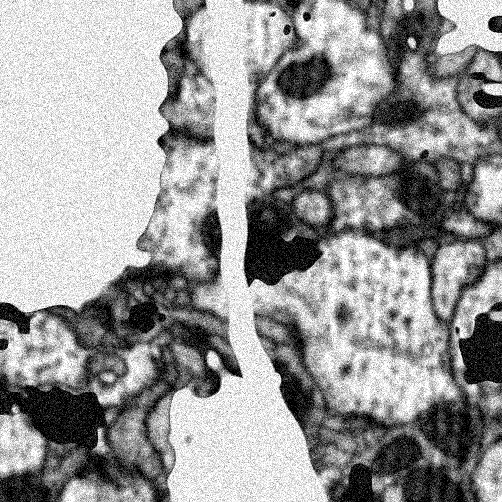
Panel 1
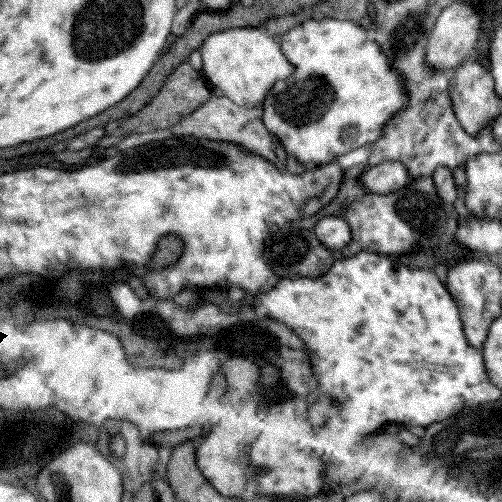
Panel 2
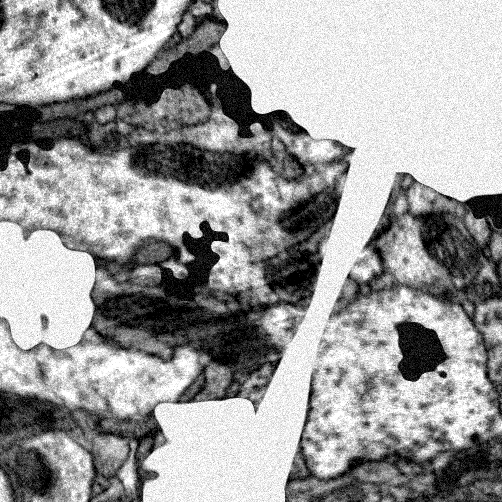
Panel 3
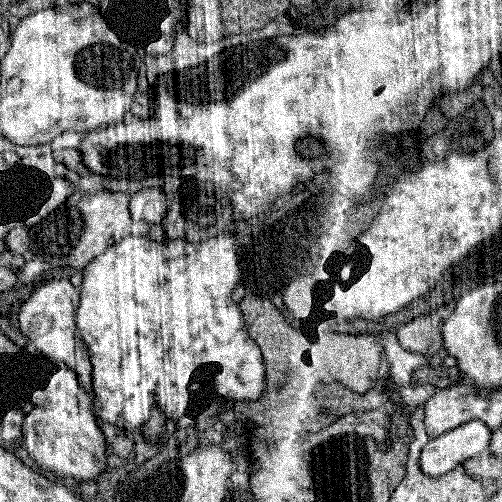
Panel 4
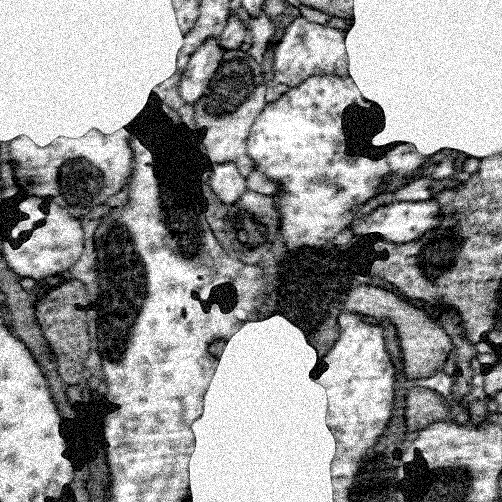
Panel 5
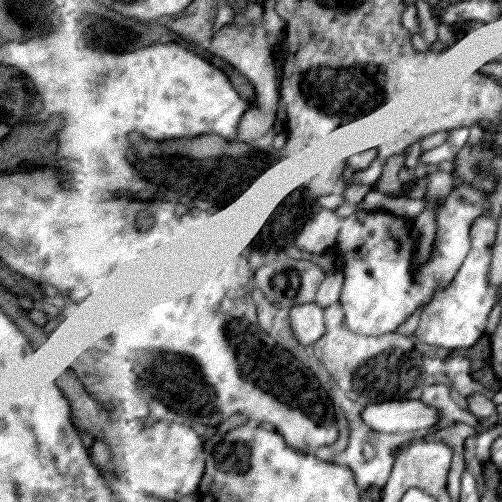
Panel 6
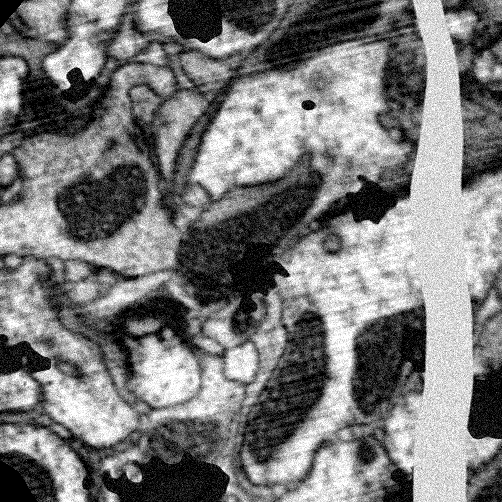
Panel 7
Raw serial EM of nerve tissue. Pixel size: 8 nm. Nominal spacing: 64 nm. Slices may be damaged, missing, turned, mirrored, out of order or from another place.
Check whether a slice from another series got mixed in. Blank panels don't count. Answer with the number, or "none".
none

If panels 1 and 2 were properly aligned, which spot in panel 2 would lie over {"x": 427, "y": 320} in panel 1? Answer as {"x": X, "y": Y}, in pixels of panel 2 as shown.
{"x": 458, "y": 342}

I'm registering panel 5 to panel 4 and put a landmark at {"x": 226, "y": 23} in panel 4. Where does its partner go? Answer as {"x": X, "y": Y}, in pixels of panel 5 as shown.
{"x": 74, "y": 323}

